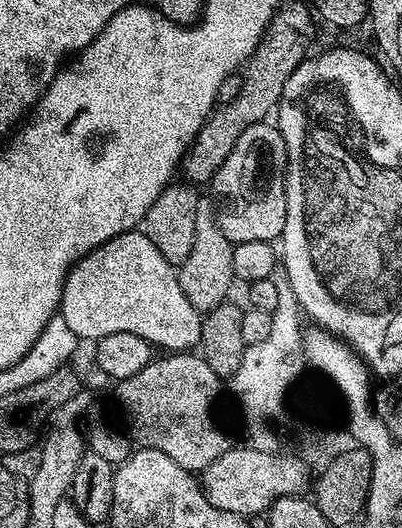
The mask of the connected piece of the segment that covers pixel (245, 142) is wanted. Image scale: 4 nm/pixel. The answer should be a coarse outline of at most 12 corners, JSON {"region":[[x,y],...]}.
{"region":[[249,126],[209,188],[225,238],[278,241],[287,151]]}

